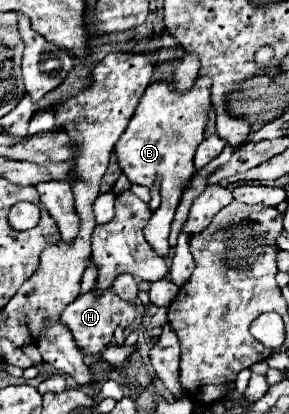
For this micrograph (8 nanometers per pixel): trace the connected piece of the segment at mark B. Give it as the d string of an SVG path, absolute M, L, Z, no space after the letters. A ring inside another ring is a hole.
M160 80L152 82L144 96L140 98L140 104L126 128L126 132L120 136L116 144L116 156L122 166L122 172L128 176L132 184L152 186L156 180L162 182L160 196L162 204L152 214L148 224L144 226L144 236L148 244L156 250L158 256L166 258L170 254L168 234L170 234L170 222L174 218L176 206L180 202L180 196L184 192L184 182L192 178L194 168L194 152L198 144L204 140L204 128L208 120L210 110L210 82L200 86L196 82L194 88L188 92L178 92L172 82Z

